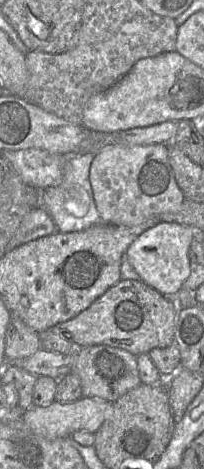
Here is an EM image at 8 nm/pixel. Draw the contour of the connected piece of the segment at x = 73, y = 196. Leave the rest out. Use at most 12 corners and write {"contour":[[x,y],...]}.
{"contour":[[95,153],[65,157],[62,181],[41,191],[56,231],[105,224],[89,173]]}

